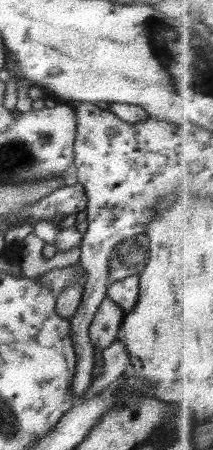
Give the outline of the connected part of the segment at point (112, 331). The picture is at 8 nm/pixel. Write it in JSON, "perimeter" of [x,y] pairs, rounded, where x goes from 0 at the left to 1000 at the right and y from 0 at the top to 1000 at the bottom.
{"perimeter":[[[493,660],[465,676],[418,724],[418,749],[441,769],[507,773],[554,749],[587,691],[531,664]]]}

